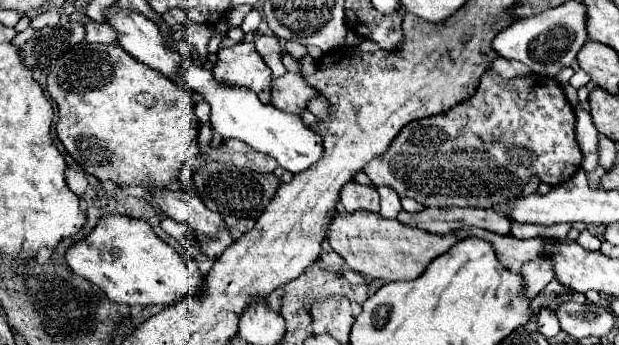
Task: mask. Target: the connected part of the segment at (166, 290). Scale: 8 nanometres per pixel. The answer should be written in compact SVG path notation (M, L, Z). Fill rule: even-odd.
M114 213L100 217L92 233L72 245L64 259L76 275L98 285L110 301L126 305L166 307L190 293L200 293L204 281L204 275L164 243L146 221Z

